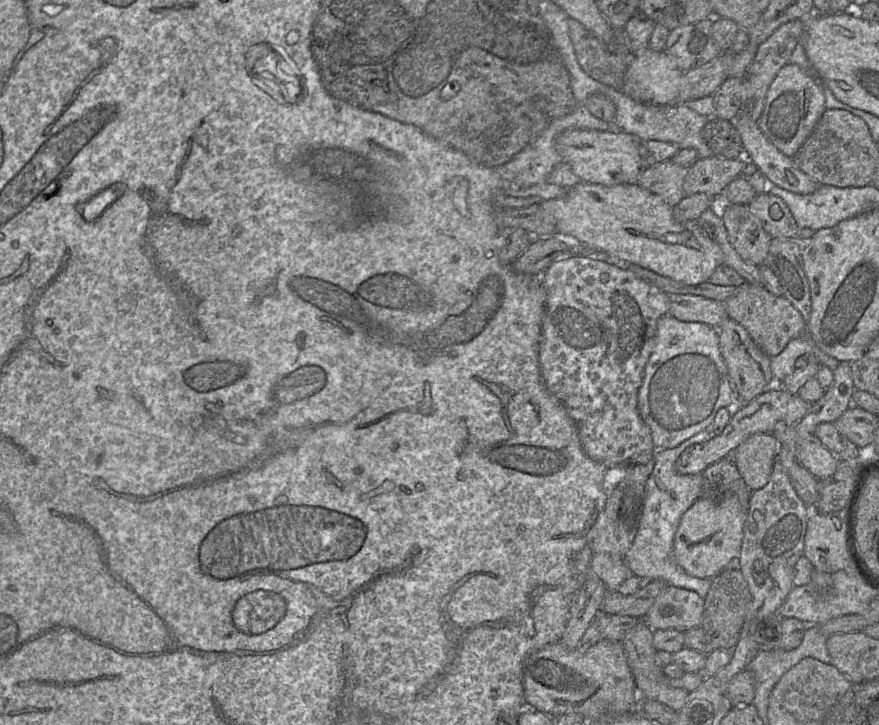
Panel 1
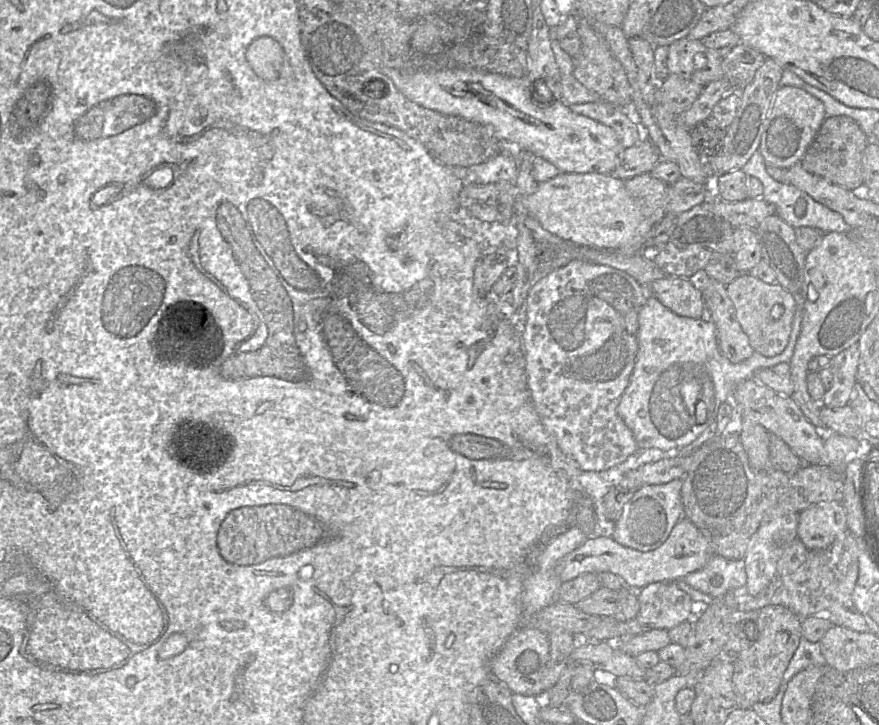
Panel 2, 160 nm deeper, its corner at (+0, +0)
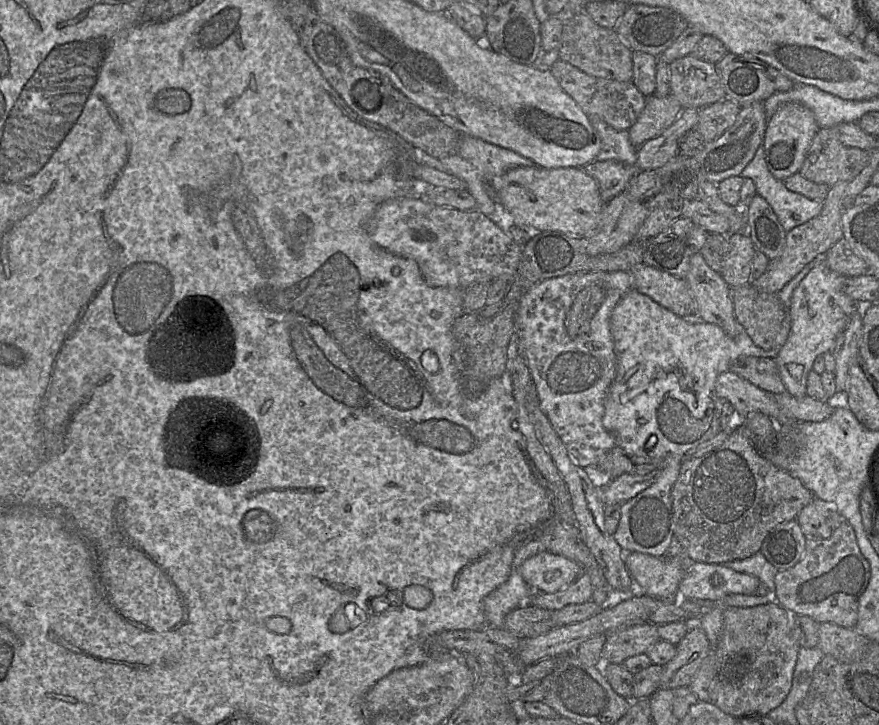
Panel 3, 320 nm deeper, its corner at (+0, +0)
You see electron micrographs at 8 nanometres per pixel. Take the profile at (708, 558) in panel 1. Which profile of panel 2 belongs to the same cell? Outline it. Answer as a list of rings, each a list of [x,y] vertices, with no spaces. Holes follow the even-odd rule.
[[[683,517],[674,526],[667,540],[659,548],[649,552],[624,547],[609,534],[598,533],[564,556],[556,566],[556,573],[564,583],[586,573],[611,572],[623,578],[628,587],[638,591],[652,583],[683,579],[689,573],[702,569],[711,556],[712,552],[704,535]]]

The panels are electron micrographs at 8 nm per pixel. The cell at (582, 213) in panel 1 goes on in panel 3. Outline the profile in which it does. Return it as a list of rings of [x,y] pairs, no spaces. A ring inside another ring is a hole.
[[[518,167],[501,177],[492,178],[492,186],[503,207],[512,215],[514,225],[518,227],[587,238],[595,233],[601,220],[604,203],[599,188],[582,168]]]

